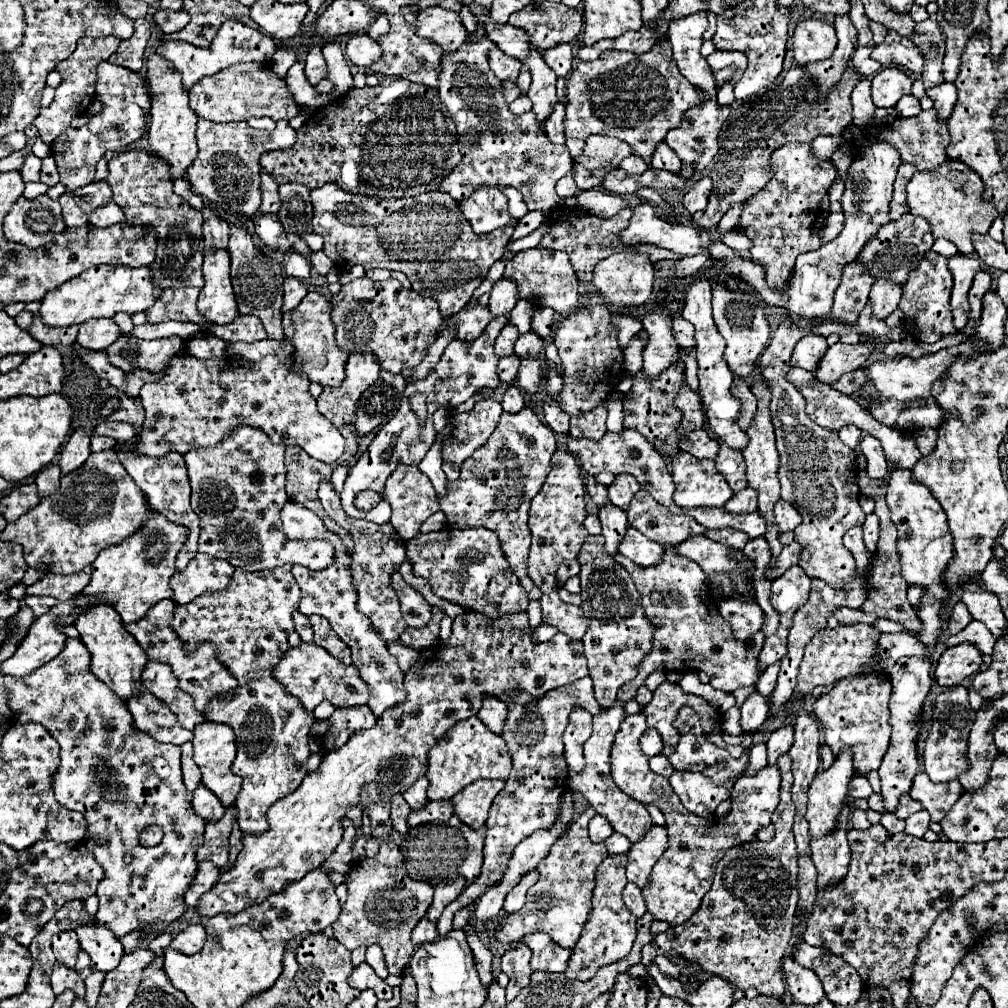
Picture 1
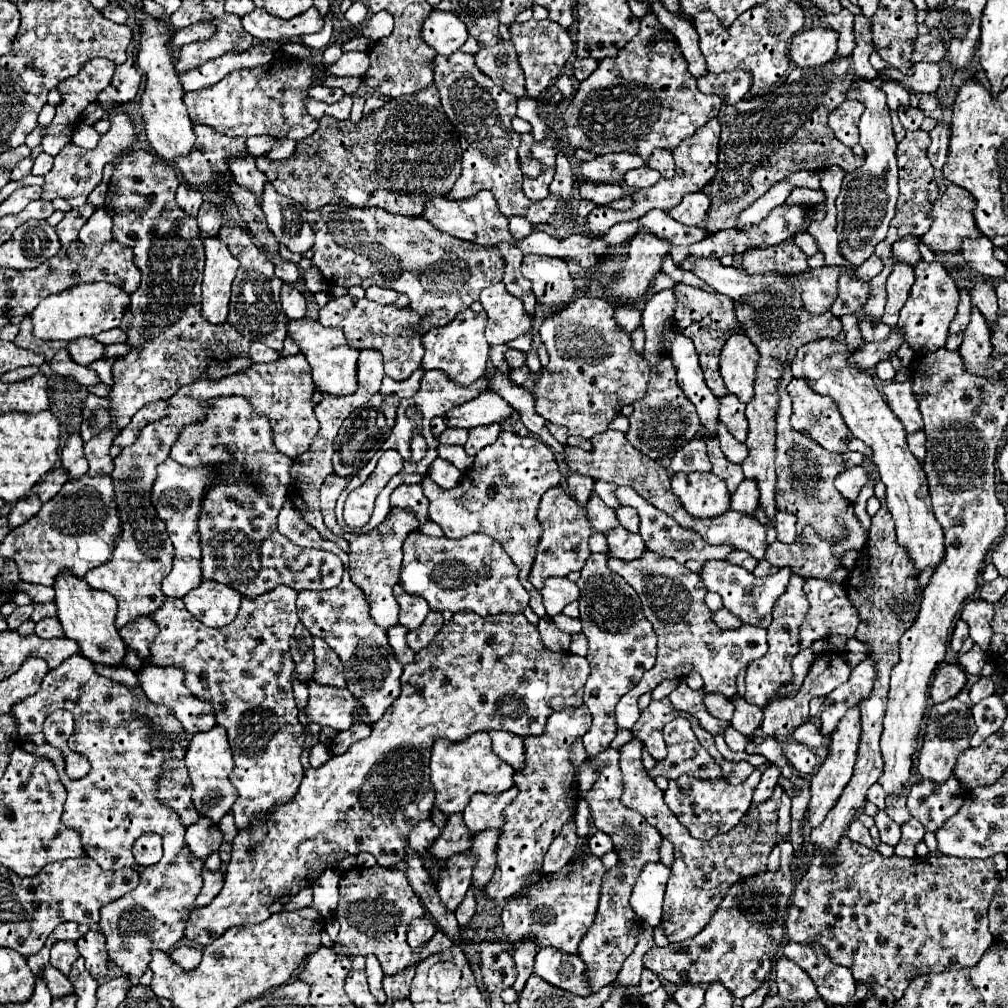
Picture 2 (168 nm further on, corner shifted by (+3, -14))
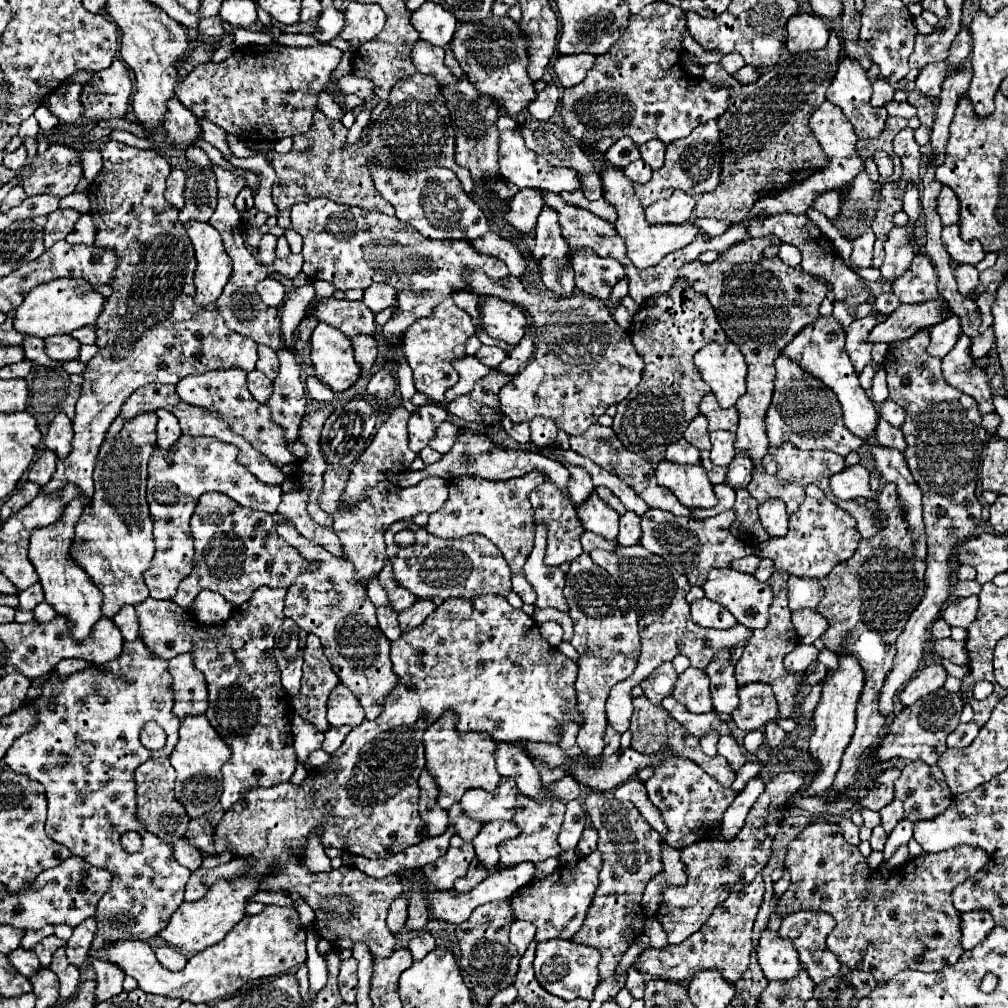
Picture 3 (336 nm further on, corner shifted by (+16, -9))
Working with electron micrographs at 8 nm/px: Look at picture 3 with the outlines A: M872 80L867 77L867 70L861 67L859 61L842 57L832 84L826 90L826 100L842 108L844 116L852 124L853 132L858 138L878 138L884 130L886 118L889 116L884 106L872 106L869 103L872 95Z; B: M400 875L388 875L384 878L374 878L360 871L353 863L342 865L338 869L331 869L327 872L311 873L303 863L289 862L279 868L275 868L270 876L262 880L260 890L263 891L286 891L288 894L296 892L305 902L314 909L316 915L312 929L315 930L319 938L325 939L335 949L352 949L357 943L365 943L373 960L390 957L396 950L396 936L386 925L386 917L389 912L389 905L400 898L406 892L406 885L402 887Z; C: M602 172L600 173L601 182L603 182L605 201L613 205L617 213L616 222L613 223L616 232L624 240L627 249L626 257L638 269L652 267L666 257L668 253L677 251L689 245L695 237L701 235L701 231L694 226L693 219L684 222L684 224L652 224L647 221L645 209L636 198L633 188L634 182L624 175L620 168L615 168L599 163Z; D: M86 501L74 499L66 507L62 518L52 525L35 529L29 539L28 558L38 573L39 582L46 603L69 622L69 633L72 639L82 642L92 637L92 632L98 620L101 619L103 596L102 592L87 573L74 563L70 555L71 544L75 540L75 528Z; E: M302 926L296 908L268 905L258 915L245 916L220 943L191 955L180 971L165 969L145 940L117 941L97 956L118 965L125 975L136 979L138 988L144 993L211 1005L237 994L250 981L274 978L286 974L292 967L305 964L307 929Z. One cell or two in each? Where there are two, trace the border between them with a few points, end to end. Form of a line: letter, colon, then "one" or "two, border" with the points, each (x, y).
A: one
B: one
C: one
D: one
E: one

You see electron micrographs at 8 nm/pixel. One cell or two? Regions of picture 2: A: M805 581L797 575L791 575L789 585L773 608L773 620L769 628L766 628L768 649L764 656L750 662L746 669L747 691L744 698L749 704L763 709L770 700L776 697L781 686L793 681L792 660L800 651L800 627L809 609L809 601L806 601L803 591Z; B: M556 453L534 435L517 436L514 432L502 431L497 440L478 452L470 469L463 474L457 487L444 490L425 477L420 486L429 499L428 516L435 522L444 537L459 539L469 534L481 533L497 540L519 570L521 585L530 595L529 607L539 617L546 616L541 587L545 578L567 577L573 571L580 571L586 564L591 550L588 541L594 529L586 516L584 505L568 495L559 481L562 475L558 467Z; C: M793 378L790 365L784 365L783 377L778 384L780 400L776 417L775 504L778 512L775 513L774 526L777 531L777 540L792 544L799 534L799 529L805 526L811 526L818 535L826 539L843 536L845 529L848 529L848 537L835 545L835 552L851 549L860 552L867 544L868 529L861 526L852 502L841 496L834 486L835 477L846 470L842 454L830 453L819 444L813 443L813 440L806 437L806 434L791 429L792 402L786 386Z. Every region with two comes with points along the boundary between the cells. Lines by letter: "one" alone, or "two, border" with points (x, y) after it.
A: one
B: two, border (559, 485), (550, 488), (538, 503), (541, 536), (528, 579), (539, 589)
C: two, border (778, 511), (789, 511), (796, 518), (795, 525), (799, 528)

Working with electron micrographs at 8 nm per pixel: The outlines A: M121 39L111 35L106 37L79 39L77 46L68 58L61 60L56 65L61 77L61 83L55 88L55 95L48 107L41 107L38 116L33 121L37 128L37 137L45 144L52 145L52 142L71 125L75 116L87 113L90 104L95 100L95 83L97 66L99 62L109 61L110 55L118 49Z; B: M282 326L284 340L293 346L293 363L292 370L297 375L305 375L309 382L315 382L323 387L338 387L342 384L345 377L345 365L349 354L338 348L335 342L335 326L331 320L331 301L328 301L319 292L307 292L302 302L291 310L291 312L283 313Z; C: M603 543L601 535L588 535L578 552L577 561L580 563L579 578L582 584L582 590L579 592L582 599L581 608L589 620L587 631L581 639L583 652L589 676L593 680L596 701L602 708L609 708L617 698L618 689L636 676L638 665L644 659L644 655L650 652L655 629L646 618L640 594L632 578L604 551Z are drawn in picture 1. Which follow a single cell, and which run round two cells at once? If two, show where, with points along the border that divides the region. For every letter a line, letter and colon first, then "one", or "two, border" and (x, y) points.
A: one
B: one
C: one

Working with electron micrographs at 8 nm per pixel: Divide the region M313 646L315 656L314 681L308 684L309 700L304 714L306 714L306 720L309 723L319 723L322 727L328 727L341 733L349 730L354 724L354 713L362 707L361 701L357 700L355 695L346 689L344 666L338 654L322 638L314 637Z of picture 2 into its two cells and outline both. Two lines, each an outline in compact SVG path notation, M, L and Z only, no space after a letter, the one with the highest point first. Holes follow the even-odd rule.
M314 637L313 646L317 685L346 689L344 666L338 654L322 638Z
M315 681L309 682L308 690L309 700L304 714L306 714L306 720L309 723L319 723L322 727L333 729L337 733L351 728L352 724L354 724L354 713L362 707L361 701L357 700L355 695L349 692L348 689L321 686L317 685Z

